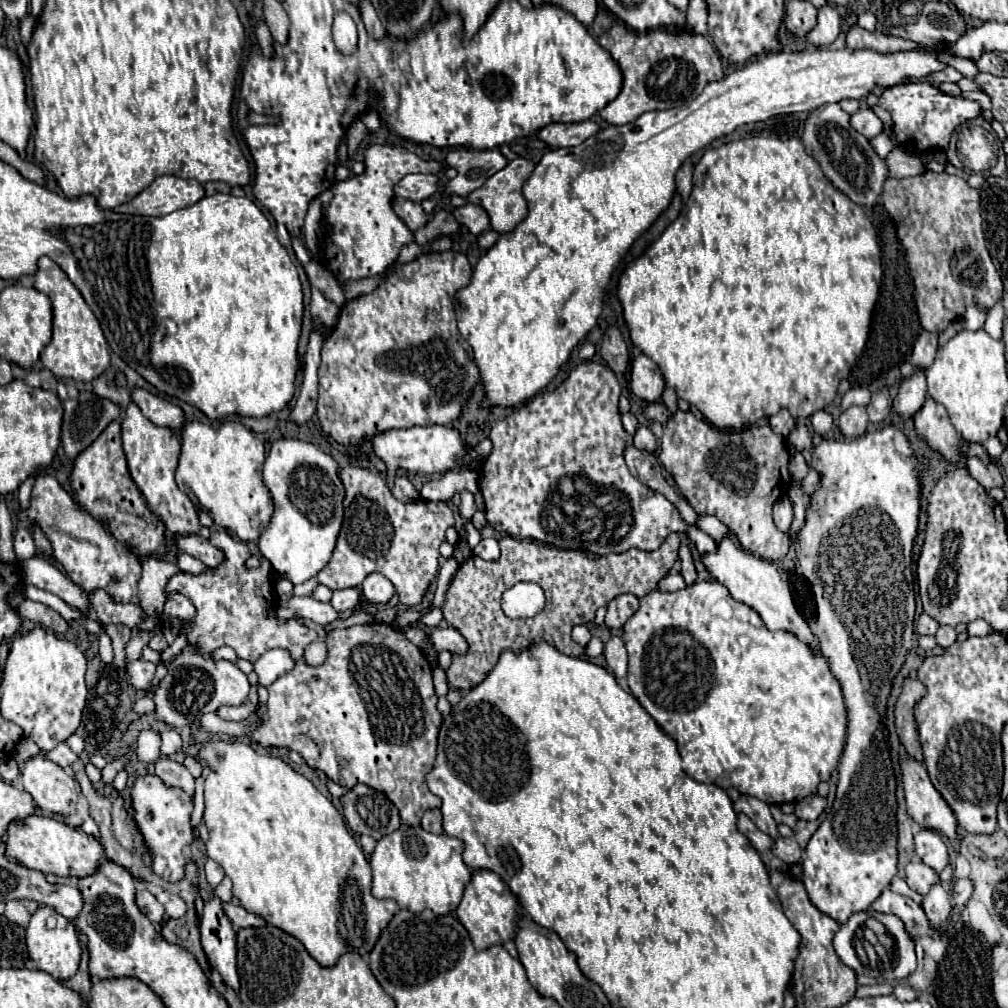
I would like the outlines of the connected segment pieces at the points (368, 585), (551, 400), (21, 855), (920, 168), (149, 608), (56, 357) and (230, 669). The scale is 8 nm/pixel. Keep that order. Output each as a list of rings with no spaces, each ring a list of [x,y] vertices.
[[[375,572],[365,578],[365,582],[361,584],[361,592],[369,602],[386,603],[395,594],[395,588],[383,574]]]
[[[587,360],[583,364],[579,364],[577,368],[571,370],[571,374],[567,376],[565,382],[561,382],[555,390],[551,392],[541,392],[537,394],[531,402],[527,402],[525,406],[513,410],[507,418],[503,418],[501,422],[497,422],[493,428],[491,428],[491,440],[493,440],[493,452],[489,454],[485,466],[481,468],[481,474],[479,474],[479,488],[483,492],[483,498],[485,498],[485,516],[487,516],[487,522],[501,534],[507,534],[507,536],[513,536],[513,538],[533,538],[533,540],[539,540],[539,542],[545,542],[545,544],[551,544],[551,546],[557,546],[557,548],[565,548],[565,550],[581,550],[581,552],[591,552],[591,554],[597,554],[597,556],[607,556],[607,554],[621,554],[621,552],[627,552],[629,548],[639,548],[639,550],[645,550],[645,552],[653,552],[657,550],[665,538],[671,534],[671,532],[677,532],[677,534],[683,534],[687,540],[691,540],[697,550],[701,554],[705,552],[715,552],[715,542],[711,540],[711,536],[707,536],[705,532],[701,532],[699,528],[695,526],[689,526],[681,514],[677,512],[677,508],[659,492],[647,488],[645,484],[641,484],[627,468],[625,460],[623,460],[623,450],[625,446],[629,446],[633,442],[633,438],[623,430],[621,426],[621,414],[619,414],[619,408],[617,408],[617,402],[619,402],[619,394],[621,394],[621,388],[619,388],[619,382],[613,374],[613,370],[609,366],[603,366],[599,362],[593,362],[593,360]]]
[[[31,814],[23,820],[11,822],[3,842],[5,842],[7,860],[19,862],[19,864],[23,864],[31,870],[39,870],[43,874],[81,878],[81,876],[93,874],[101,866],[101,862],[107,860],[103,846],[97,840],[89,840],[89,836],[85,832],[71,828],[51,816],[43,816],[43,814]]]
[[[901,146],[891,150],[891,154],[887,154],[885,162],[887,162],[891,178],[915,176],[915,174],[923,174],[925,172],[925,166],[923,166],[921,158],[917,154],[913,154],[913,152],[901,148]]]
[[[147,558],[143,566],[143,578],[139,582],[139,598],[147,616],[159,618],[163,612],[163,588],[165,582],[179,572],[173,562],[159,562],[159,558]]]
[[[47,256],[39,258],[33,288],[47,294],[53,306],[53,338],[41,352],[43,366],[55,378],[73,378],[81,382],[91,382],[103,374],[109,366],[109,346],[101,332],[99,320],[83,300],[81,292],[71,284],[67,274]]]
[[[183,650],[175,656],[175,660],[167,666],[169,674],[159,682],[155,690],[155,710],[157,718],[169,726],[183,728],[191,726],[193,720],[201,718],[207,712],[215,712],[219,706],[239,706],[249,696],[249,680],[247,676],[227,660],[213,662],[209,656],[197,650]]]

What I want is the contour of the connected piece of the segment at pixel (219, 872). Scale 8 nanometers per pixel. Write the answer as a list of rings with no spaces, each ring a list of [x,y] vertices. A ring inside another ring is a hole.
[[[209,858],[207,864],[205,864],[205,874],[207,874],[207,882],[209,882],[213,888],[215,888],[215,886],[223,880],[223,876],[225,876],[225,874],[223,874],[223,868],[221,868],[215,860],[211,860],[211,858]]]

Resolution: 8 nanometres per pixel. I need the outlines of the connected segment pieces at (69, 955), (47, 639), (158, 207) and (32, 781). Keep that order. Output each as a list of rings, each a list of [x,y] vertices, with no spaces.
[[[47,906],[37,908],[37,912],[31,916],[29,926],[25,928],[25,944],[27,944],[29,958],[35,962],[39,970],[51,974],[59,982],[75,976],[79,968],[79,956],[81,956],[77,930],[71,920],[63,918],[53,908],[47,908]]]
[[[45,628],[17,636],[11,642],[1,684],[3,718],[21,726],[23,736],[31,738],[41,750],[51,750],[65,742],[79,728],[87,702],[85,668],[85,654],[73,642],[57,638],[57,634]]]
[[[159,176],[151,182],[149,188],[137,194],[131,202],[121,204],[115,210],[121,214],[165,216],[199,202],[203,196],[205,196],[205,190],[197,180]]]
[[[43,754],[27,760],[21,770],[21,784],[43,812],[63,818],[75,812],[79,796],[77,780],[65,774],[61,766],[47,760]]]

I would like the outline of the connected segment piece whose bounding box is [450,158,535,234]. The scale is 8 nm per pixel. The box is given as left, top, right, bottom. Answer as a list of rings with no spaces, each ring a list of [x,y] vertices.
[[[515,158],[503,170],[499,170],[497,174],[493,174],[481,188],[473,190],[465,200],[463,200],[463,197],[452,195],[450,198],[451,207],[458,208],[466,203],[479,204],[479,206],[483,206],[487,210],[487,214],[491,218],[491,228],[497,230],[497,232],[501,232],[501,234],[507,234],[507,232],[511,232],[527,216],[527,202],[525,202],[525,198],[521,194],[521,188],[525,184],[525,180],[531,176],[533,168],[535,168],[535,164],[531,160],[527,160],[527,158]]]

